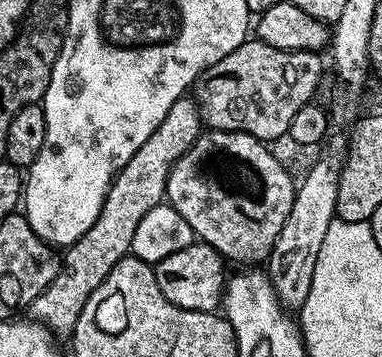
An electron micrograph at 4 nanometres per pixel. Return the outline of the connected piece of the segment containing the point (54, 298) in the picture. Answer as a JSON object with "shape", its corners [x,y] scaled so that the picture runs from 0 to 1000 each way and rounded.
{"shape":[[[471,272],[461,280],[461,291],[450,291],[450,303],[440,303],[440,325],[429,325],[429,336],[408,359],[408,370],[398,370],[398,381],[387,381],[387,392],[377,392],[377,403],[366,403],[366,415],[346,437],[346,448],[335,448],[335,459],[325,459],[319,473],[301,487],[298,507],[288,515],[288,535],[277,543],[272,571],[262,583],[262,605],[251,605],[251,627],[241,627],[241,639],[230,639],[230,650],[220,650],[220,661],[209,661],[209,672],[170,692],[157,723],[160,742],[152,748],[147,784],[136,784],[136,796],[126,796],[126,807],[115,807],[115,818],[105,818],[105,829],[94,829],[94,840],[73,860],[76,877],[89,877],[86,888],[107,902],[123,924],[144,938],[191,938],[199,896],[209,896],[209,874],[220,874],[220,852],[230,852],[230,829],[241,829],[241,818],[251,807],[262,807],[262,796],[272,796],[272,773],[283,773],[283,762],[293,762],[293,751],[304,751],[309,731],[340,711],[346,661],[356,661],[356,636],[364,633],[366,616],[377,616],[377,602],[398,594],[398,583],[427,574],[435,552],[435,507],[445,476],[461,459],[466,440],[482,426],[492,426],[492,415],[503,415],[503,403],[518,389],[521,375],[531,373],[531,364],[529,322],[518,317],[518,300],[505,272]]]}

